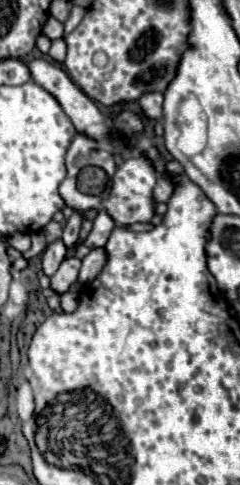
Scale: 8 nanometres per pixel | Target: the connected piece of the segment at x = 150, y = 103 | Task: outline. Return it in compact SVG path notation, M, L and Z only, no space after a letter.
M143 93L139 103L145 117L159 119L163 115L163 93Z

